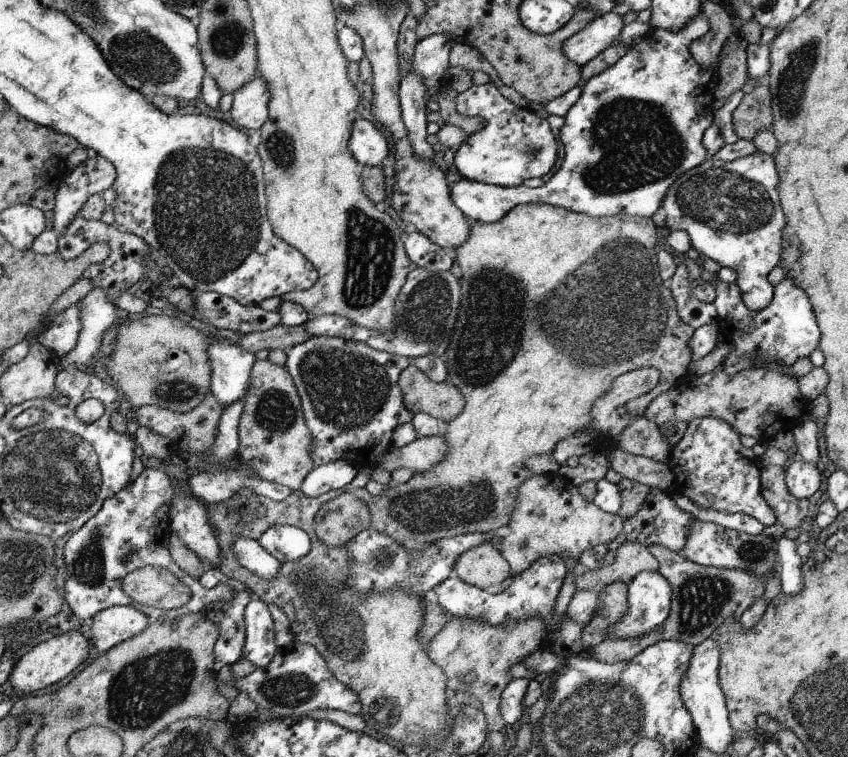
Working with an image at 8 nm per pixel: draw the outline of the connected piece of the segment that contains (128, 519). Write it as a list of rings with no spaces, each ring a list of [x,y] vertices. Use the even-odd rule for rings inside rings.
[[[145,468],[116,497],[105,501],[100,512],[94,514],[84,526],[72,533],[64,546],[66,570],[66,604],[78,618],[87,624],[101,610],[116,605],[130,605],[149,618],[151,622],[162,619],[177,619],[188,613],[200,613],[205,606],[213,602],[232,602],[234,588],[226,583],[219,583],[211,589],[202,586],[194,576],[186,574],[176,566],[169,551],[172,533],[170,512],[174,495],[174,482],[168,474],[159,468]],[[145,566],[165,568],[174,572],[190,588],[190,600],[184,606],[171,611],[158,610],[134,602],[122,590],[122,580],[133,570]]]

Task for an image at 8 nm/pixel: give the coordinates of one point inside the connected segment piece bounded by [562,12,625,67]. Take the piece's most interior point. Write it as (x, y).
(581, 48)

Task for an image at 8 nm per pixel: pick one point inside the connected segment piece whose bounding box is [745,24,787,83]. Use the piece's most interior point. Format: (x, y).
(758, 53)

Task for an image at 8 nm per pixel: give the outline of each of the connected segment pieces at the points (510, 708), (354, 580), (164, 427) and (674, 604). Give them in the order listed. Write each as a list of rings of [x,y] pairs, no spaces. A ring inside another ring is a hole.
[[[530,678],[512,679],[502,691],[499,709],[506,725],[516,724],[520,718],[527,719],[527,710],[523,709],[522,700],[524,700],[524,694],[526,694],[530,680]]]
[[[369,528],[356,534],[356,536],[346,543],[346,546],[350,546],[350,554],[354,556],[354,558],[352,558],[352,566],[350,566],[350,578],[346,580],[346,586],[350,586],[352,590],[358,590],[358,594],[365,594],[370,590],[372,590],[372,592],[376,592],[376,594],[380,594],[380,592],[390,590],[392,586],[398,586],[398,588],[402,588],[402,590],[406,590],[406,592],[414,592],[414,594],[418,594],[418,596],[423,596],[425,592],[432,590],[445,578],[454,574],[454,563],[458,560],[458,558],[460,558],[461,554],[470,550],[470,548],[480,546],[482,542],[490,542],[490,540],[495,543],[497,539],[490,537],[487,534],[470,533],[452,536],[452,538],[444,538],[444,540],[437,540],[430,544],[430,546],[426,546],[424,550],[420,550],[420,552],[418,552],[418,550],[412,550],[412,552],[410,552],[410,550],[406,550],[404,546],[400,546],[398,542],[394,542],[392,538],[388,538],[388,536],[384,536],[384,534],[380,534],[380,532],[376,532],[376,530]],[[382,550],[386,550],[386,554],[388,554],[390,562],[388,562],[386,566],[380,567],[378,566],[378,564],[380,564],[378,556],[380,556],[380,552],[382,552]]]
[[[210,392],[206,394],[206,398],[202,400],[201,404],[196,409],[190,410],[190,412],[178,413],[156,405],[141,406],[136,410],[137,424],[167,438],[172,451],[204,454],[204,452],[208,452],[208,448],[216,440],[218,420],[222,418],[225,408],[226,404]]]
[[[654,544],[649,546],[649,549],[658,559],[659,569],[657,571],[666,578],[672,589],[670,614],[660,628],[654,628],[650,634],[644,634],[640,638],[622,640],[622,638],[612,638],[612,636],[606,637],[602,644],[592,649],[594,660],[598,662],[600,660],[610,663],[630,662],[638,652],[642,652],[646,647],[658,641],[677,640],[684,644],[698,646],[700,642],[710,638],[712,632],[718,629],[726,618],[740,618],[765,593],[765,578],[756,576],[748,570],[705,567],[682,558],[680,554],[662,545]]]

